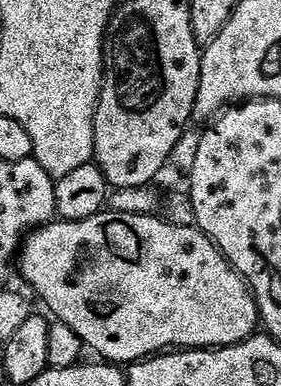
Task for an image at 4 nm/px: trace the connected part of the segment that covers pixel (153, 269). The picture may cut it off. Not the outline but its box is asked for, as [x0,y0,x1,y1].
[17,209,259,365]

